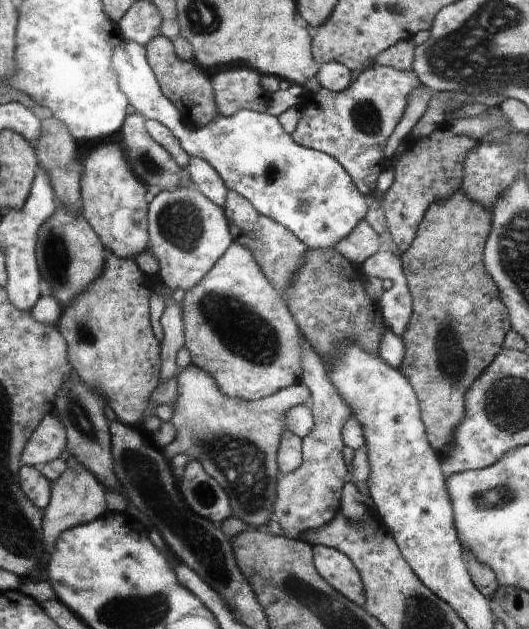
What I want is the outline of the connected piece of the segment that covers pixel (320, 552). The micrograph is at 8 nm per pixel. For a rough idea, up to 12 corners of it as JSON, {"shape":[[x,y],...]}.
{"shape":[[324,544],[312,548],[318,573],[362,607],[361,574],[350,558]]}

